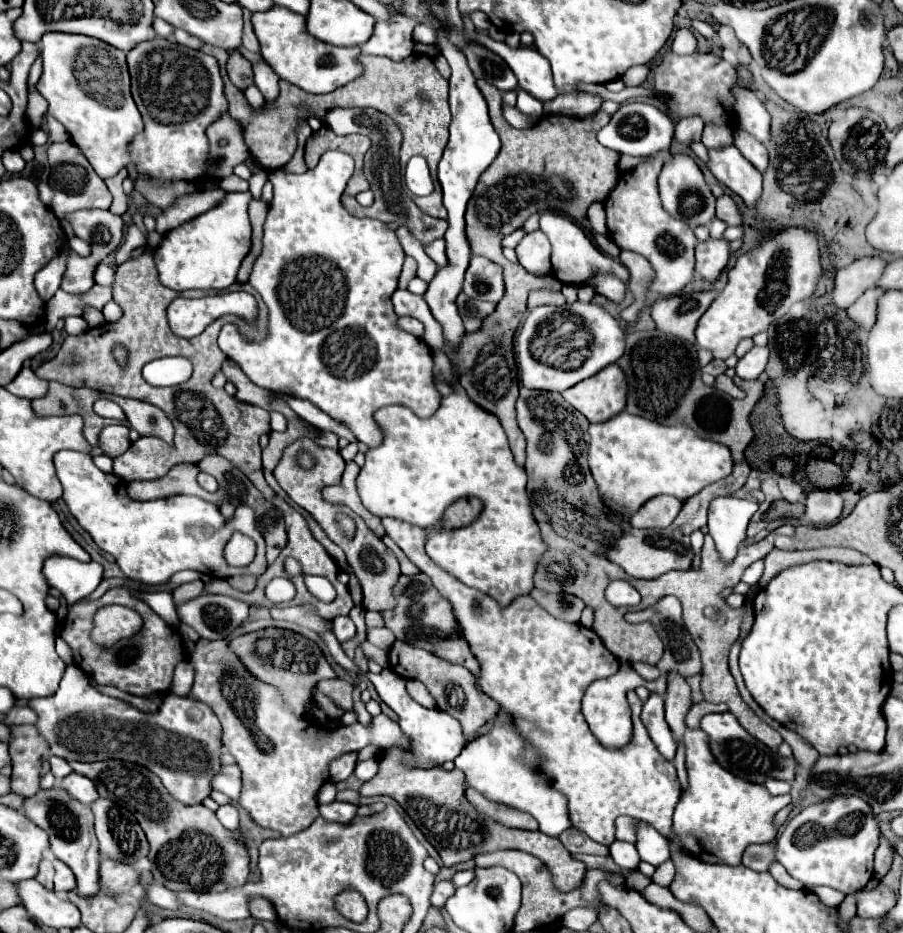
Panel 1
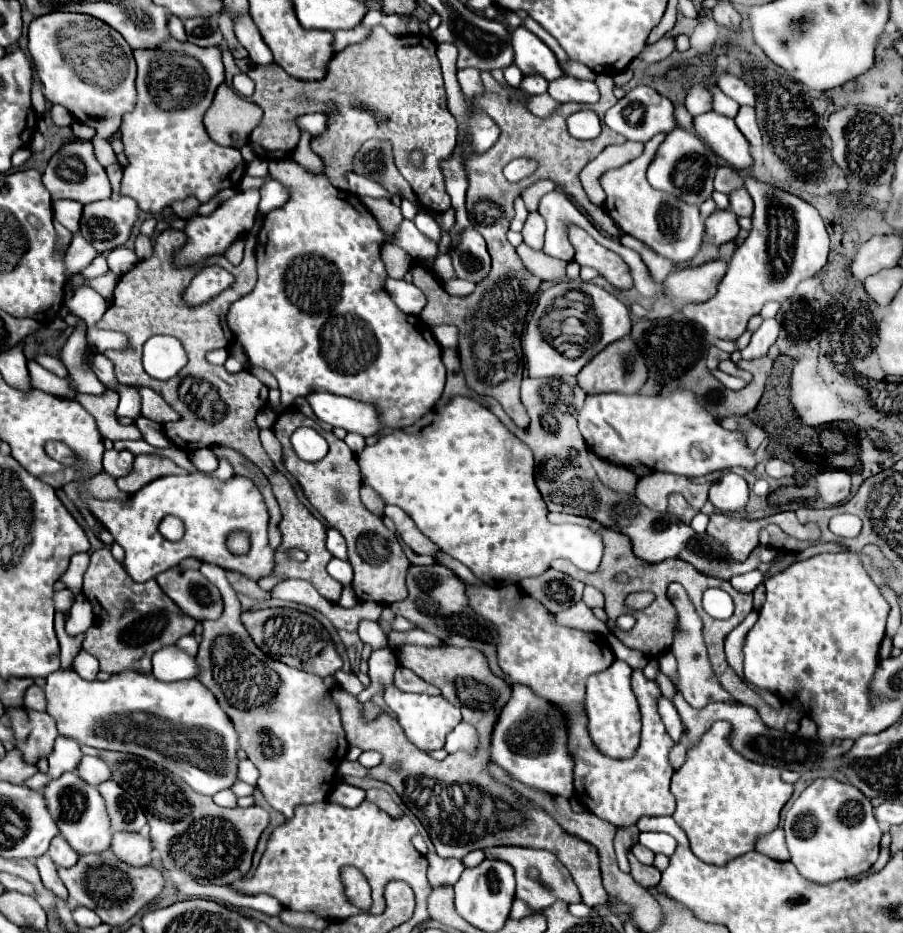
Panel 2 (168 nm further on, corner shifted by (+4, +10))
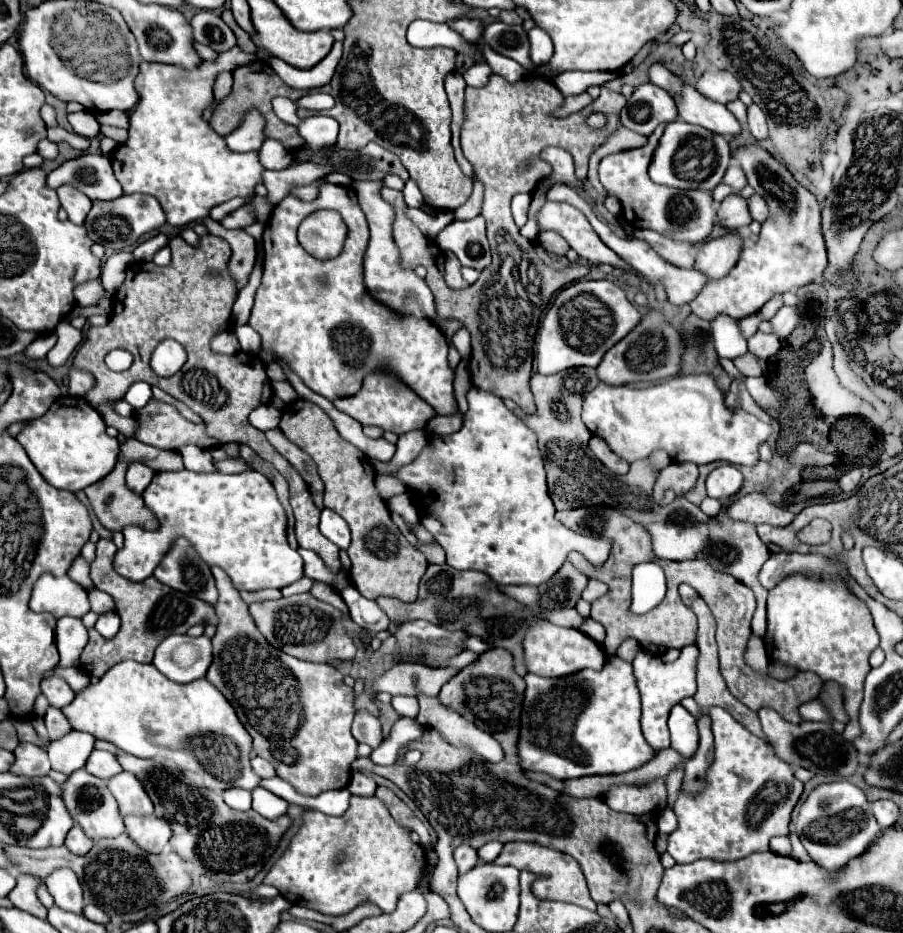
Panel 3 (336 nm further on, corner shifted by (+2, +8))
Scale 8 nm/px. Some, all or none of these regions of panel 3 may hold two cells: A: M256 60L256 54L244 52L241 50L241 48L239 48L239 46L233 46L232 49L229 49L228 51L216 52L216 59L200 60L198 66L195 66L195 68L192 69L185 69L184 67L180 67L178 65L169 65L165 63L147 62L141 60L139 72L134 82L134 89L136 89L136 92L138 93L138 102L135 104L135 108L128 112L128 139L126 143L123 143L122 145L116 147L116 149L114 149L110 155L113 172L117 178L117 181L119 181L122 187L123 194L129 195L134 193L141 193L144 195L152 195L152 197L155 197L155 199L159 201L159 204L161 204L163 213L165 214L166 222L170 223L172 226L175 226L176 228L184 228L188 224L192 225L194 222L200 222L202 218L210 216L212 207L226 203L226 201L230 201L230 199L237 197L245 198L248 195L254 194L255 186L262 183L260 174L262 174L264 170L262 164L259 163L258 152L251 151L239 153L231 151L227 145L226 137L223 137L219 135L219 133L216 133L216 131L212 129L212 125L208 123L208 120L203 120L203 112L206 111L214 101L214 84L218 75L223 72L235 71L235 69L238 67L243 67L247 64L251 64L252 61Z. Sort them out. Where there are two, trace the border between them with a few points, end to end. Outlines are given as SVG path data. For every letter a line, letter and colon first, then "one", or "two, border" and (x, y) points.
A: one

